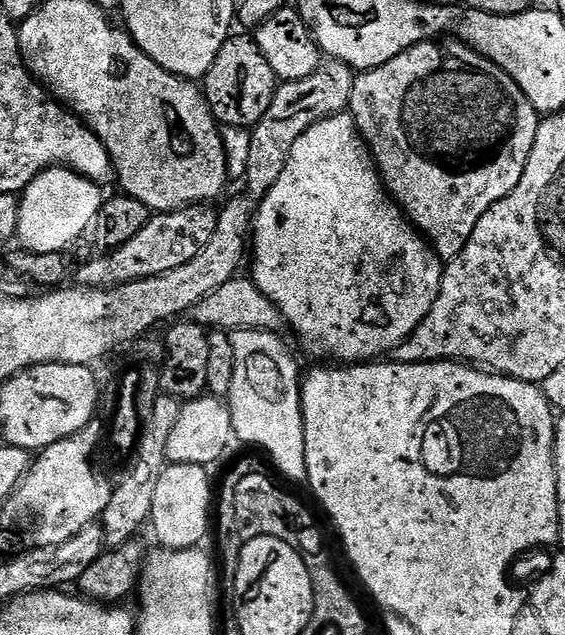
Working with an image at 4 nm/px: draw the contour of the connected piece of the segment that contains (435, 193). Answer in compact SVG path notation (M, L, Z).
M459 40L419 42L414 48L394 56L394 60L386 60L386 64L378 68L357 73L352 89L350 113L352 119L356 121L356 129L360 131L368 149L372 151L372 159L376 162L380 177L384 179L384 189L392 195L396 205L408 215L409 222L424 235L425 239L430 240L432 249L442 260L458 257L466 248L474 228L478 228L478 220L482 220L482 216L486 216L488 209L498 204L498 200L514 192L518 180L522 180L522 172L526 172L526 160L530 160L530 152L534 148L534 136L538 132L541 119L541 115L536 113L536 109L530 104L522 88L518 88L518 84L514 84L514 80L510 80L510 76L506 76L506 72L502 72L498 64L484 58Z

